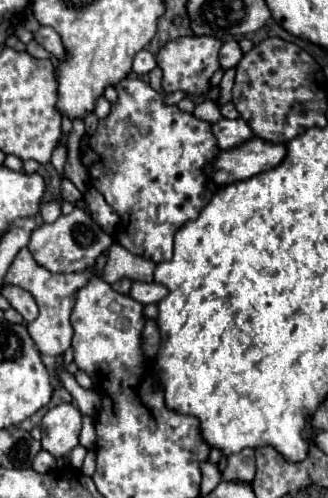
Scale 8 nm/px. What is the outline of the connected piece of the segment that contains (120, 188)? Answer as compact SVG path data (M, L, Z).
M125 78L115 86L119 100L113 104L111 114L99 120L97 132L81 140L81 160L87 166L91 184L105 196L107 204L119 214L121 224L115 240L129 252L153 260L165 262L173 256L173 236L189 220L207 206L215 194L215 184L203 174L203 166L211 162L219 148L211 134L211 124L197 120L193 114L179 112L177 106L165 106L163 96L149 84L137 78Z

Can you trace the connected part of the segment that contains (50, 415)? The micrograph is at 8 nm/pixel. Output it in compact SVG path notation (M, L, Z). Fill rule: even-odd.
M73 404L51 408L41 420L41 446L55 458L65 458L79 444L81 412Z

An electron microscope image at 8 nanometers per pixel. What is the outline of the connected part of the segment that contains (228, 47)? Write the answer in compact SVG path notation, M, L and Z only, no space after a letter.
M225 42L221 46L221 52L219 52L219 62L221 62L221 68L231 68L231 66L237 66L239 60L241 60L243 52L239 48L239 42Z

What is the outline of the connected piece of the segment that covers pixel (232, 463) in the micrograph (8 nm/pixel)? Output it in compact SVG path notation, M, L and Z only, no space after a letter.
M245 448L239 454L231 454L227 460L227 468L223 470L223 480L239 480L251 482L255 476L255 450Z

